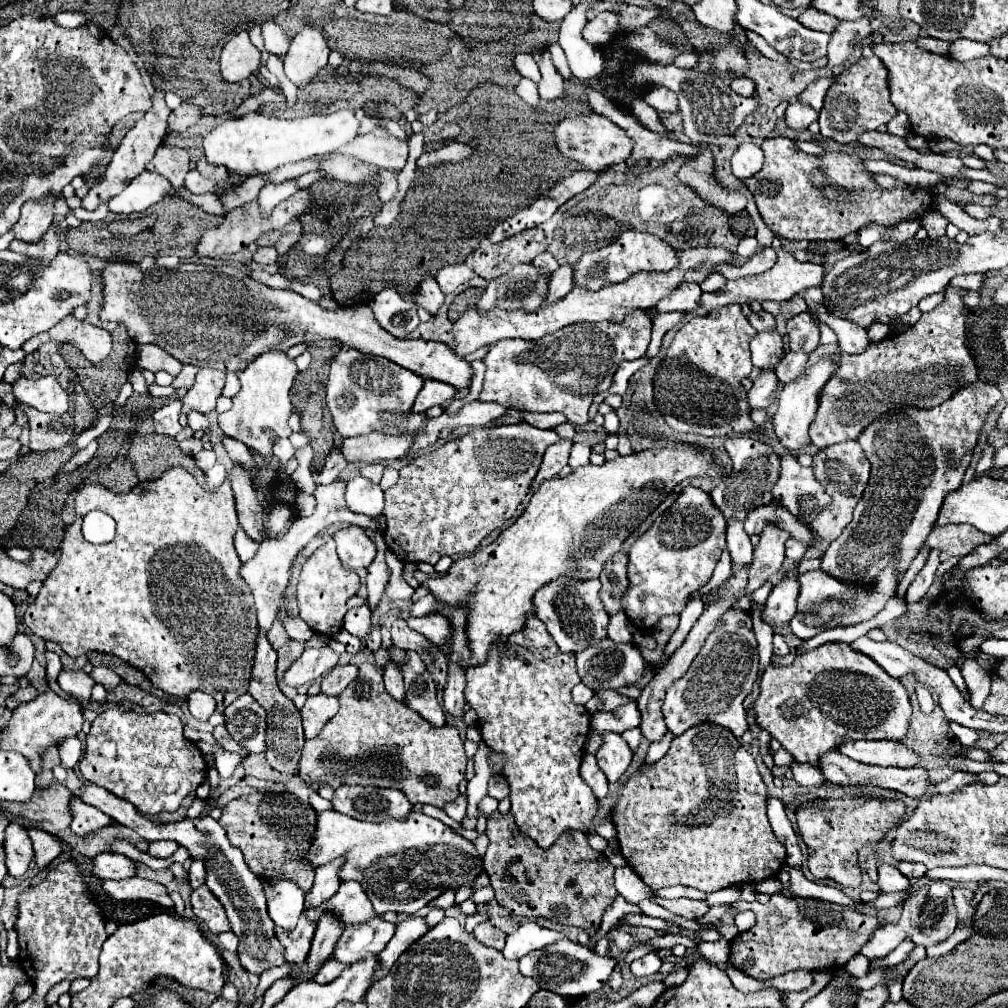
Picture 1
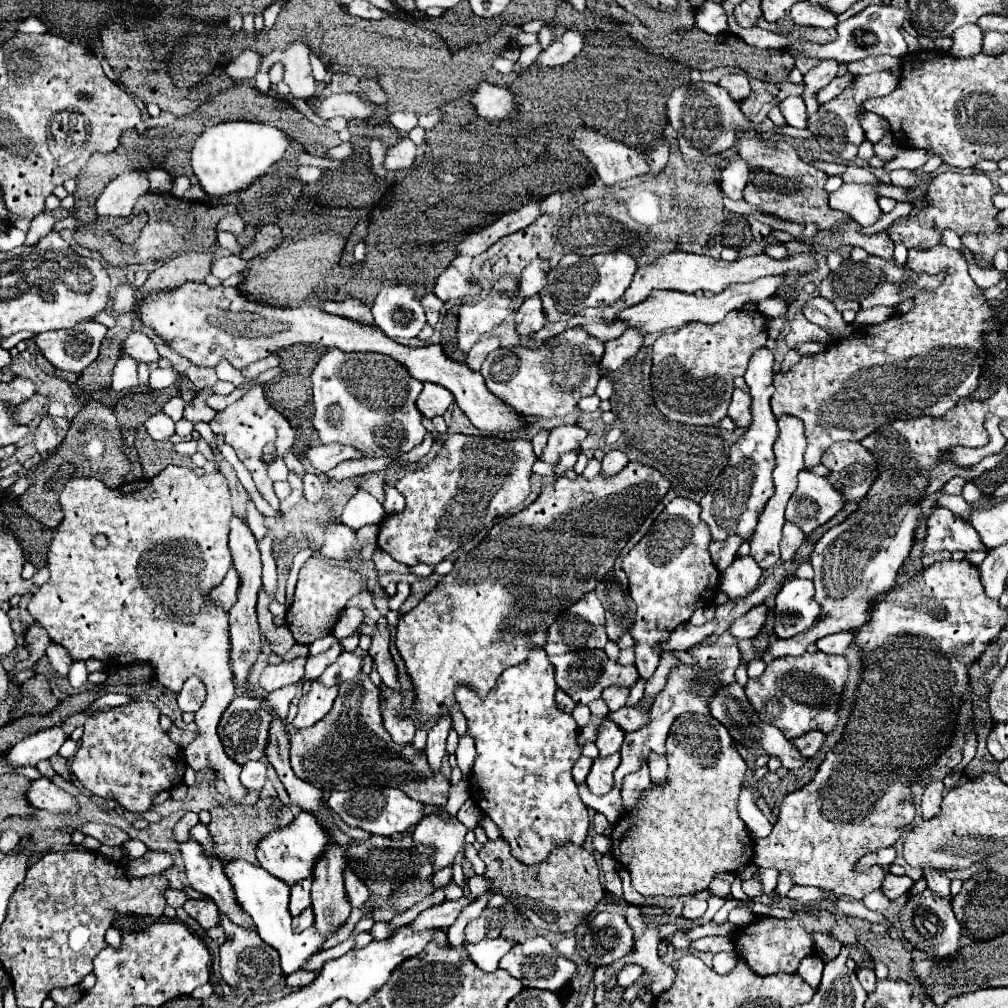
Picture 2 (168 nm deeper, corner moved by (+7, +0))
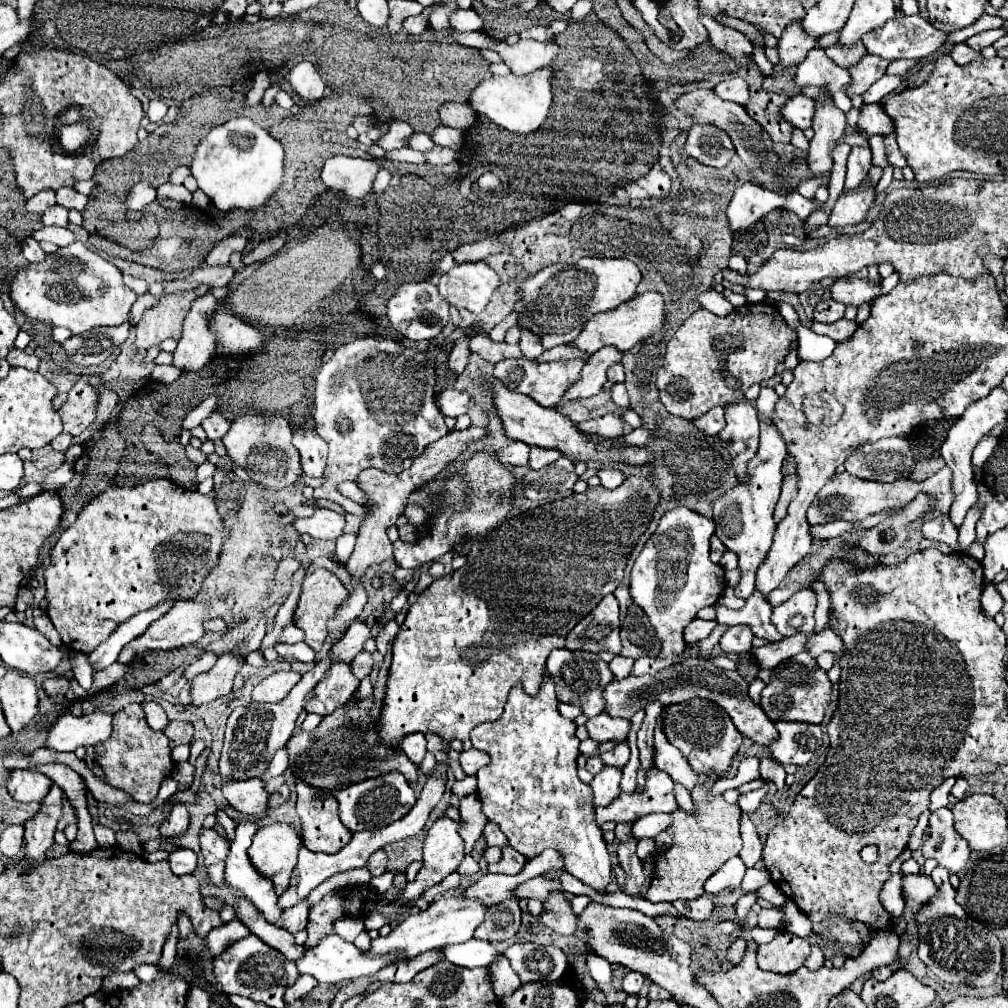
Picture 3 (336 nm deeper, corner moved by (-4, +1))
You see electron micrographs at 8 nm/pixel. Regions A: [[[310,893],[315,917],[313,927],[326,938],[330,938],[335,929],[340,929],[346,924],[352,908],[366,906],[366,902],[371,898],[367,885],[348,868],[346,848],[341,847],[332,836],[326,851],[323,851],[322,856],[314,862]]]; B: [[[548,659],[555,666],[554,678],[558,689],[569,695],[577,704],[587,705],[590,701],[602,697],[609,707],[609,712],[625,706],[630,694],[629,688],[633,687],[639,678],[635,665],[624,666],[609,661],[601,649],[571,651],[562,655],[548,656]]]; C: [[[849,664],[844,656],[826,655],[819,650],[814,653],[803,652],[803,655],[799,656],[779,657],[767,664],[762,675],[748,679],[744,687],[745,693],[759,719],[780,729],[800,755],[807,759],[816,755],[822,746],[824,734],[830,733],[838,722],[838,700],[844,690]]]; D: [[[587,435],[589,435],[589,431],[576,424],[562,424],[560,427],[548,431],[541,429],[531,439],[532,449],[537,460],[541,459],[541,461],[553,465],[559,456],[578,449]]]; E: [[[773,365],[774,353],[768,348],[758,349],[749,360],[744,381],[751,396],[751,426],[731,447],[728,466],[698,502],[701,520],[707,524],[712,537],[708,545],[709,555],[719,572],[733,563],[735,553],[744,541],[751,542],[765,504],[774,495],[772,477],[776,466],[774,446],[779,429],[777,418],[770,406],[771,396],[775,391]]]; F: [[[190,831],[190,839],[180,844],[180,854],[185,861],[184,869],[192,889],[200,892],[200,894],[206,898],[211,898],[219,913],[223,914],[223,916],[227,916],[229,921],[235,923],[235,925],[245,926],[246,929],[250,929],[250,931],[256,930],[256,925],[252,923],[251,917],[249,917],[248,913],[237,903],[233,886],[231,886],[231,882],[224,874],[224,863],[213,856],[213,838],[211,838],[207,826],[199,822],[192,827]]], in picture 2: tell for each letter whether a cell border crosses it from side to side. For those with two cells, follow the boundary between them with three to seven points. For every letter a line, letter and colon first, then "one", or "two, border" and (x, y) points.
A: two, border (347, 868), (343, 872), (343, 882), (347, 900), (352, 907)
B: two, border (628, 688), (619, 685), (607, 686), (602, 691), (602, 696)
C: two, border (824, 733), (818, 729), (811, 729), (790, 740)
D: two, border (549, 430), (547, 442), (539, 456), (540, 458)
E: two, border (712, 540), (737, 535), (743, 542)
F: two, border (190, 838), (198, 842), (212, 855)

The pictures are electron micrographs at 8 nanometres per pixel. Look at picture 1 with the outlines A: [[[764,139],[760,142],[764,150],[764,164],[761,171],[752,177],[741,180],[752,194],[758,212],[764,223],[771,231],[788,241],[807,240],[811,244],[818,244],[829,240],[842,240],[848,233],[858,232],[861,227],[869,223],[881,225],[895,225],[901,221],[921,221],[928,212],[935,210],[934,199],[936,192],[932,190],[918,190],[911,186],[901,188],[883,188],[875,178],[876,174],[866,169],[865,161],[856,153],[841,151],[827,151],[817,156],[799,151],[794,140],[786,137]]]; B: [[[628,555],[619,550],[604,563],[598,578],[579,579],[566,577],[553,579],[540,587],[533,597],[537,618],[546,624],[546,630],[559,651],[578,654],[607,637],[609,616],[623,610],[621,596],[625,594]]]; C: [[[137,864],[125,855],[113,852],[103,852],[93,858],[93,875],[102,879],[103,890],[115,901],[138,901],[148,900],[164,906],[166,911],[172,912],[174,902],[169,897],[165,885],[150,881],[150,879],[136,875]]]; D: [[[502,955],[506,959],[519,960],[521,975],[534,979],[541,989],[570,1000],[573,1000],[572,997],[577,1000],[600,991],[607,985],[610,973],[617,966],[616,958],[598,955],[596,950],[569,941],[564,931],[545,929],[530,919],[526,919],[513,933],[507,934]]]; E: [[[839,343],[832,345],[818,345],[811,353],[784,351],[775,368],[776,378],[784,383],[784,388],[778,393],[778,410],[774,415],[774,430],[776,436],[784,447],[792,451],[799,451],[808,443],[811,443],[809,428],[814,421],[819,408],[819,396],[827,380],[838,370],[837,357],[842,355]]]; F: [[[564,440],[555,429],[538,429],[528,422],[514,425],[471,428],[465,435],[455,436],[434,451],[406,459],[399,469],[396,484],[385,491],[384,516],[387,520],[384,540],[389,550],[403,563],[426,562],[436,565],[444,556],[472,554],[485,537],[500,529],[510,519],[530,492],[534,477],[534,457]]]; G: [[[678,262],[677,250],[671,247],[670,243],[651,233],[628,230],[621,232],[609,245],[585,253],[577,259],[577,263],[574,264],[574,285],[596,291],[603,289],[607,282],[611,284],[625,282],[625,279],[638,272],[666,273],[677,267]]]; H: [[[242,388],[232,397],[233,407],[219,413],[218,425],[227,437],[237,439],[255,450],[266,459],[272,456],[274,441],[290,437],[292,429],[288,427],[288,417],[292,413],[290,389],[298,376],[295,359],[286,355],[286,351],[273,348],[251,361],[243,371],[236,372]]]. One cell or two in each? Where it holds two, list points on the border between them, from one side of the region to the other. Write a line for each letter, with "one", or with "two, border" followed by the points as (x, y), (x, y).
A: one
B: two, border (596, 578), (600, 581), (598, 596), (608, 616)
C: two, border (135, 875), (119, 879), (104, 878), (102, 880)
D: two, border (567, 940), (558, 939), (540, 949), (532, 950), (518, 959)
E: two, border (807, 354), (804, 368), (792, 380), (784, 384)
F: one
G: one
H: one

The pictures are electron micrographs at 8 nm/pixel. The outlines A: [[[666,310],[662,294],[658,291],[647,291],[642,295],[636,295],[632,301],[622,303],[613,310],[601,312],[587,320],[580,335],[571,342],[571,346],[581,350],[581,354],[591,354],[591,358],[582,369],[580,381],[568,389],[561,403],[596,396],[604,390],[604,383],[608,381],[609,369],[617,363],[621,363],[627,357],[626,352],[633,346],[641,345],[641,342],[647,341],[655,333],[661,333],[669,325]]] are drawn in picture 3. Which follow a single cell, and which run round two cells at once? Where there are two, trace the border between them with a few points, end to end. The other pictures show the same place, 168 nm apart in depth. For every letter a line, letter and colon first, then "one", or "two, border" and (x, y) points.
A: two, border (625, 352), (614, 345), (604, 345), (591, 355)

